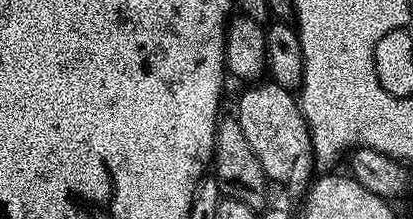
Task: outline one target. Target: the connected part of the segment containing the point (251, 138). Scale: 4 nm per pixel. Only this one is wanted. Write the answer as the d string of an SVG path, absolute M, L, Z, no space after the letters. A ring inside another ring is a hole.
M258 82L247 88L250 89L239 98L236 109L240 130L244 130L248 146L252 146L256 158L260 158L260 166L267 181L274 183L275 180L292 195L301 197L309 189L316 172L314 147L301 103L296 99L295 93L272 82Z

